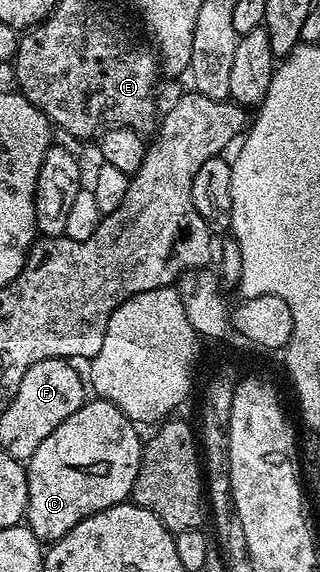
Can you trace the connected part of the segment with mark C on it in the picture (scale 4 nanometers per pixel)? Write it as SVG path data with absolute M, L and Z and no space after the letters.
M100 399L86 400L85 404L75 411L39 447L35 447L35 455L27 462L27 511L25 521L29 530L43 543L58 541L71 527L75 527L92 513L109 509L113 505L123 505L130 500L135 479L139 475L143 437L140 437L138 426L125 416L119 407L109 401Z

